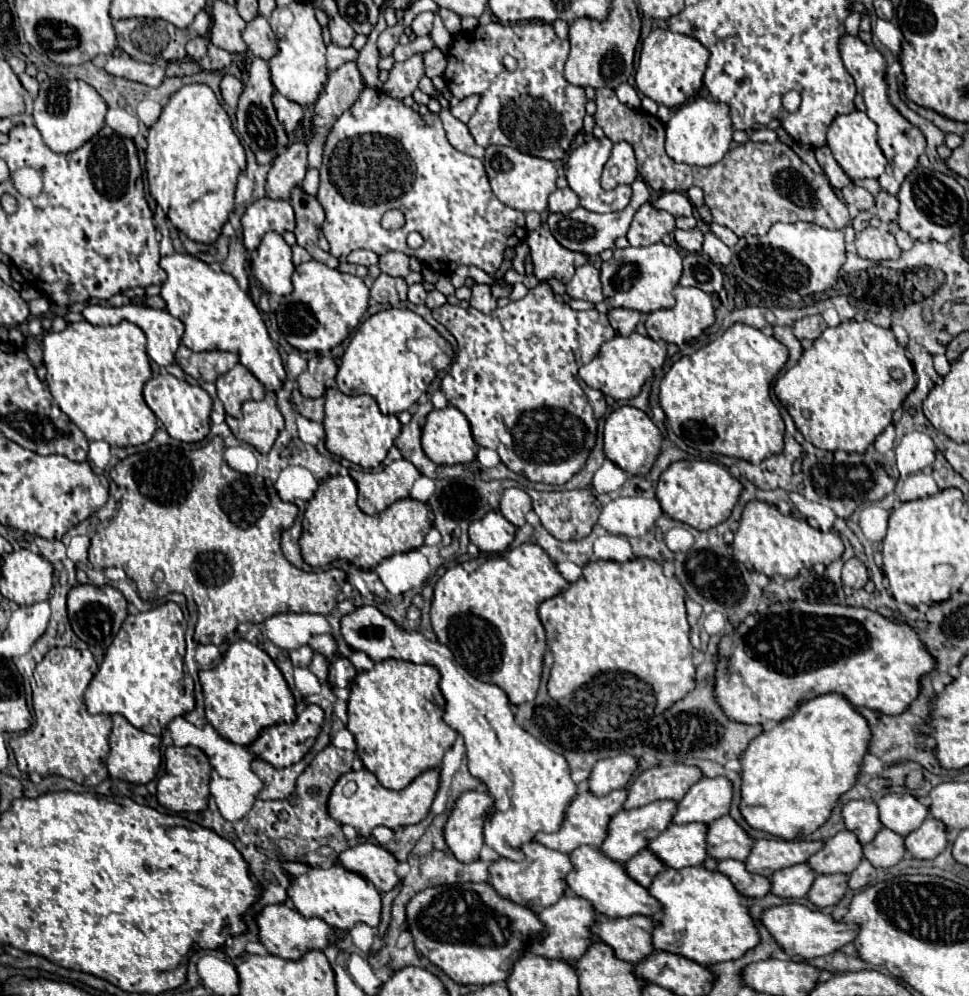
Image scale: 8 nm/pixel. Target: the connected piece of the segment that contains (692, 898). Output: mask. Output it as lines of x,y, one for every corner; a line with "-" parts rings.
693,866
693,868
681,868
681,870
667,868
653,880
653,884
649,886
649,892
663,904
661,926
653,930
653,946
657,950
675,952
703,966
711,966
711,964
741,958
745,952
755,948
755,944
759,944
761,940
759,930
751,918
749,906
743,904
745,896
737,892
731,880
717,870
707,870
705,866

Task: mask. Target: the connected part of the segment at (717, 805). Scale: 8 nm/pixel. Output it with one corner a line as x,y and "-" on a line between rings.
725,776
701,778
697,784
689,788
685,798
679,802
673,822
709,824
711,820
717,820
719,816
729,814
731,802
733,802
733,784
729,778

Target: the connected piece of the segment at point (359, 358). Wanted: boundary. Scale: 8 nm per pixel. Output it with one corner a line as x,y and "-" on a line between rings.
383,310
369,316
353,334
345,354
341,356
341,366
335,376
337,388
343,394
359,392
369,394
377,400
383,414
399,414
419,400
433,382
437,370
431,362
421,362
407,342
413,338
437,338
441,346
447,348
447,342
437,336
437,332
415,312
411,310

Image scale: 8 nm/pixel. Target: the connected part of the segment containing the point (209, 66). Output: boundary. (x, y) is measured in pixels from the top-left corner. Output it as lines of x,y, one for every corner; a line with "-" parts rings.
211,42
207,44
207,58
205,60
199,60
201,64
201,70
223,70
225,66
231,64
231,54
223,48
217,48
213,46

